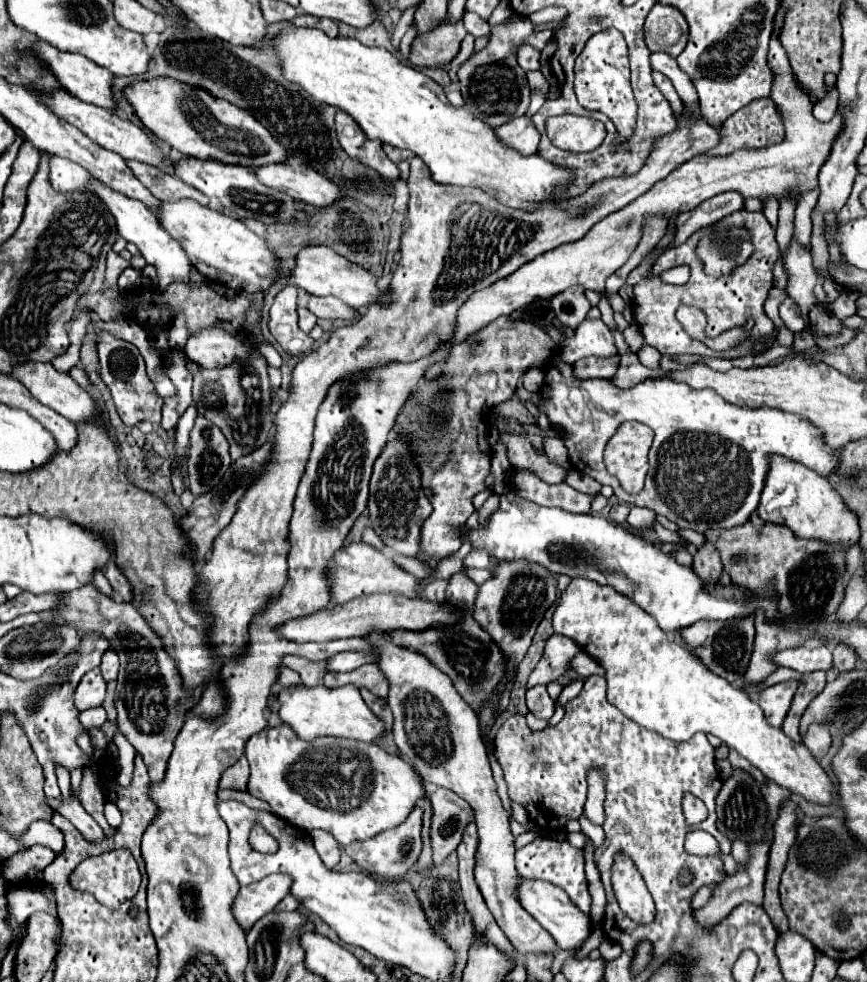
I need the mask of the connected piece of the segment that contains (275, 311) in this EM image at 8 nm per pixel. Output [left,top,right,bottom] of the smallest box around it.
[270,285,314,355]

